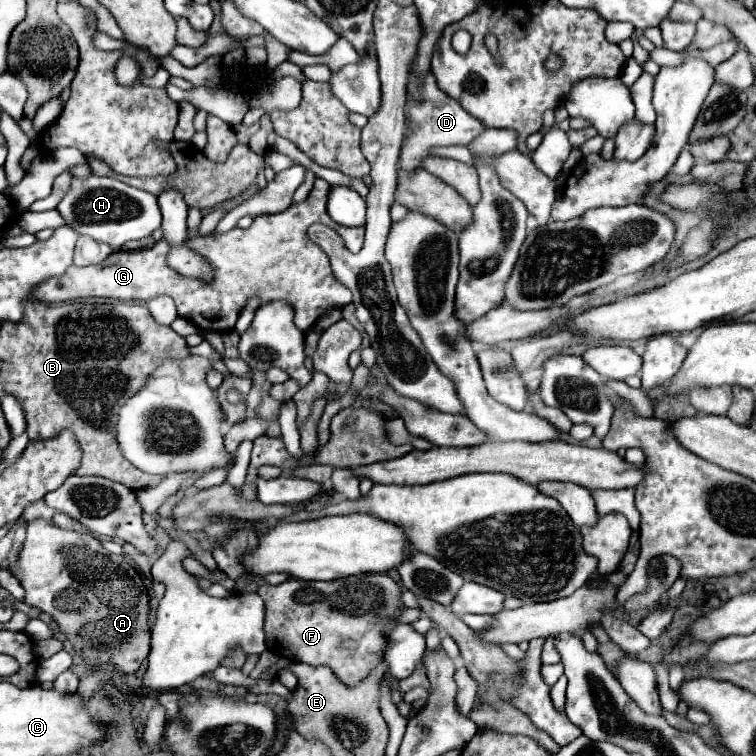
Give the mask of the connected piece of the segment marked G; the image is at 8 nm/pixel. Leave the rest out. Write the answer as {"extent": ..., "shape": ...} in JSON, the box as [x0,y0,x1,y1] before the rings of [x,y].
{"extent":[33,179,365,333],"shape":[[[315,179],[313,191],[299,205],[291,205],[289,209],[285,209],[281,213],[263,213],[247,229],[235,227],[225,235],[193,237],[189,241],[191,249],[201,253],[201,256],[205,257],[213,267],[213,277],[215,279],[209,285],[203,283],[203,281],[197,281],[197,279],[183,277],[177,271],[173,271],[165,261],[169,245],[161,239],[151,249],[111,253],[99,265],[87,265],[87,267],[71,265],[65,271],[65,275],[53,277],[53,279],[47,279],[45,283],[41,283],[33,291],[33,297],[39,299],[39,301],[45,301],[45,303],[63,303],[63,301],[71,301],[71,299],[79,299],[79,297],[113,297],[113,299],[121,299],[121,301],[147,301],[147,299],[153,299],[157,295],[169,295],[169,297],[173,297],[175,305],[177,305],[179,317],[193,319],[193,323],[199,325],[199,329],[203,329],[203,331],[219,331],[219,333],[233,329],[241,309],[247,305],[249,299],[257,297],[261,303],[269,303],[269,301],[285,301],[285,303],[289,303],[293,307],[293,311],[295,311],[295,325],[301,331],[307,331],[307,329],[311,329],[311,325],[315,325],[315,321],[321,317],[321,313],[325,313],[325,309],[345,307],[345,305],[351,303],[349,289],[335,281],[335,275],[333,275],[331,265],[329,265],[329,257],[325,255],[325,251],[319,245],[315,245],[307,237],[307,229],[313,223],[325,223],[327,227],[331,227],[333,231],[339,233],[339,237],[345,241],[345,247],[351,253],[357,253],[361,249],[363,233],[365,233],[363,227],[341,227],[339,223],[335,223],[329,217],[329,213],[327,213],[327,197],[329,197],[329,193],[331,193],[331,185],[327,181],[323,181],[323,179]]]}

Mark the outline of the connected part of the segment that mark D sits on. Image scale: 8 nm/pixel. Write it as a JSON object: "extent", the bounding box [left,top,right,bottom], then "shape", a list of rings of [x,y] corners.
{"extent":[399,71,485,173],"shape":[[[429,71],[425,79],[409,73],[407,81],[407,119],[413,123],[413,131],[405,137],[399,167],[407,173],[415,173],[423,169],[423,161],[431,155],[433,147],[449,147],[449,145],[467,145],[473,137],[477,137],[485,127],[471,117],[457,101],[453,101],[447,93],[435,87],[435,75]]]}

